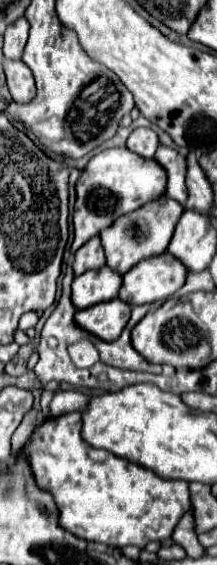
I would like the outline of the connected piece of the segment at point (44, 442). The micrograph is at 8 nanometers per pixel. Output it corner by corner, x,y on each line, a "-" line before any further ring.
70,413
62,417
50,417
44,423
36,425
32,435
24,445
24,453
30,461
30,469
34,473
34,481
42,491
50,491
54,503
58,507
58,525
68,533
96,543
106,543
110,547
126,547
136,545
140,549
150,541
168,539
174,531
174,525
180,521
182,513
190,507
190,491
186,481
168,481
158,477
154,471
144,469
124,457
116,457
112,453
94,453
90,445
86,445
80,437
80,413

